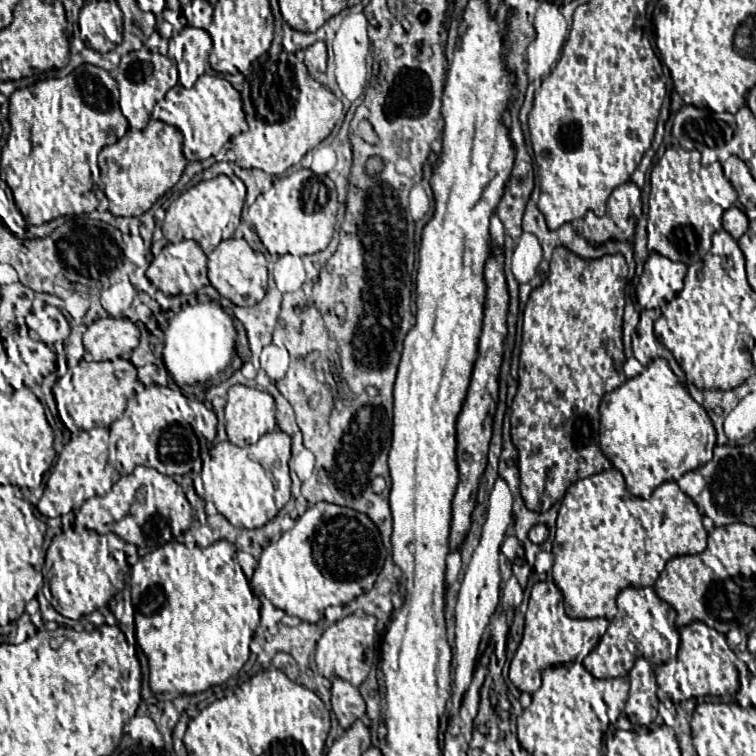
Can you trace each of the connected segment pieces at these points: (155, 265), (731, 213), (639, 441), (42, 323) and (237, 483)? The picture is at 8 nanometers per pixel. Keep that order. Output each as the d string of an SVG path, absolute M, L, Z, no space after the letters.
M156 256L146 272L146 276L150 278L150 282L160 288L164 294L180 294L180 286L178 286L178 272L180 272L180 260L170 258L170 256Z
M732 206L732 208L728 208L728 210L724 212L722 226L724 226L726 232L730 232L730 234L738 240L738 238L748 230L748 216L746 216L740 208Z
M654 358L646 370L626 380L616 390L608 392L600 402L600 448L606 458L618 468L628 484L628 490L638 498L650 498L656 486L668 480L678 480L684 472L696 470L712 458L712 448L716 444L716 430L706 410L688 394L688 390L678 382L664 358Z
M38 299L33 301L32 310L25 317L25 323L30 338L44 342L54 352L55 344L62 344L71 333L70 325L62 312Z
M278 425L274 432L262 436L252 446L240 448L228 440L218 442L210 450L210 456L210 469L203 469L201 477L193 480L193 485L198 496L206 502L213 502L230 524L238 528L260 528L290 500L290 436L280 432Z

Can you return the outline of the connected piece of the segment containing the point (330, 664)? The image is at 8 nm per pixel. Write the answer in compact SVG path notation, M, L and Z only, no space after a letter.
M350 614L334 622L332 626L328 626L316 646L318 672L326 678L338 676L350 682L352 686L360 686L368 676L368 670L374 660L374 626L376 626L376 618L368 614L362 614L362 616Z

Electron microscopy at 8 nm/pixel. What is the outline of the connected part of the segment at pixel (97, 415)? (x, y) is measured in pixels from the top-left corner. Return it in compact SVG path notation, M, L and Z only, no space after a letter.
M86 350L82 359L57 380L53 395L70 395L70 416L78 428L90 430L96 426L110 426L122 416L126 402L130 400L130 396L134 396L134 384L138 380L136 368L132 362L128 362L130 358L114 362L96 362Z

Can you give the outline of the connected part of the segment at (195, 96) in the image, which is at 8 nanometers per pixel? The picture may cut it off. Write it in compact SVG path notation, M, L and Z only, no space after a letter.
M202 74L190 89L180 84L171 88L166 98L154 106L152 118L176 126L182 132L183 154L187 161L206 160L216 156L226 142L246 126L240 94L228 80L210 74Z

